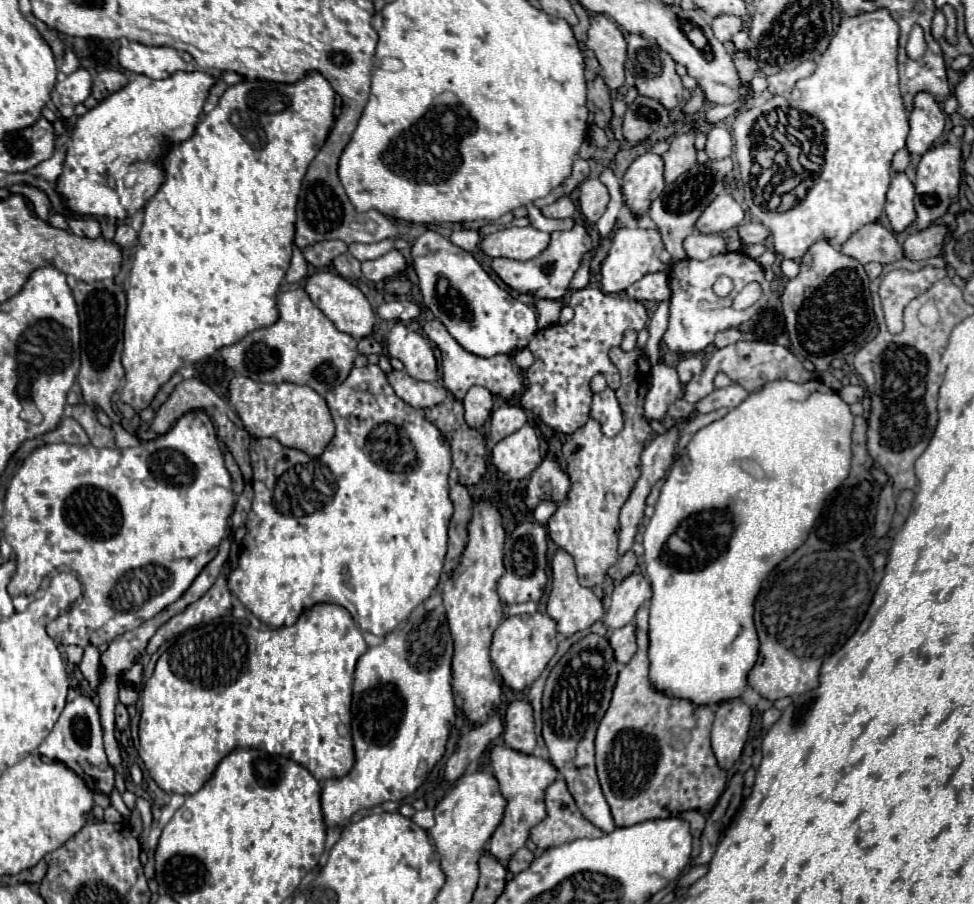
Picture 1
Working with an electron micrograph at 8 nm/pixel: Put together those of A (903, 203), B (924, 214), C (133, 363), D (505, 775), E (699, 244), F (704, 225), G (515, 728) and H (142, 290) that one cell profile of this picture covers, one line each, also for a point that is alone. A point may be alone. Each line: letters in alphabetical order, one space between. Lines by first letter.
A
B
C H
D
E
F
G

